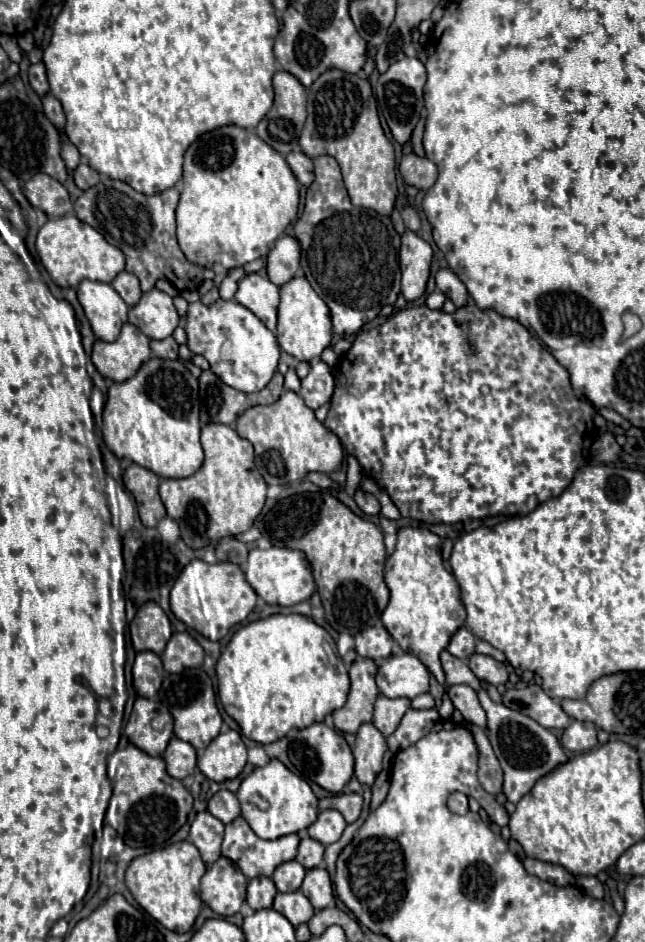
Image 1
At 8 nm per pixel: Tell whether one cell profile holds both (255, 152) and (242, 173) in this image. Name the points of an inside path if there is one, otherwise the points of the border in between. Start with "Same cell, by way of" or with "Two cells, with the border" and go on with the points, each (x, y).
Same cell, by way of (253, 164)

